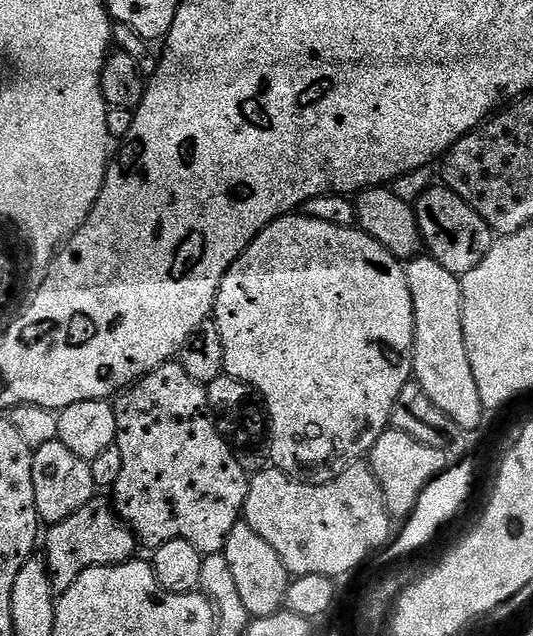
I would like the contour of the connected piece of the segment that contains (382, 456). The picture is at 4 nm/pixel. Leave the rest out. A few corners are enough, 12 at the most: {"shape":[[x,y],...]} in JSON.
{"shape":[[388,428],[368,465],[391,519],[405,520],[452,460]]}

